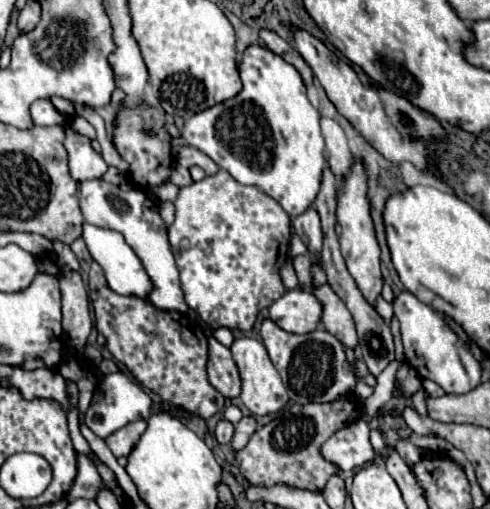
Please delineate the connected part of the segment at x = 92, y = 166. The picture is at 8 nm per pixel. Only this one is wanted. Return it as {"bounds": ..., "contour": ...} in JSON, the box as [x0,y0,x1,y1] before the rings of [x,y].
{"bounds":[64,122,106,182],"contour":[[[68,122],[64,124],[66,130],[66,150],[68,150],[68,164],[70,164],[70,172],[72,178],[78,182],[84,180],[94,180],[94,178],[102,178],[102,174],[106,172],[106,162],[102,160],[100,154],[94,152],[90,138],[74,134],[68,126]]]}

